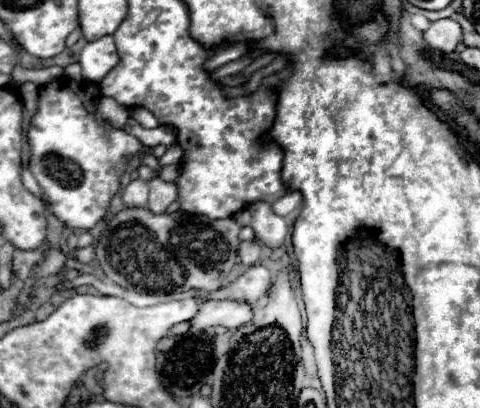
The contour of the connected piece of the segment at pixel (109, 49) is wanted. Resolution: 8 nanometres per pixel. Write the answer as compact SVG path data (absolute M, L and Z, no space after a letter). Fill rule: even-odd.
M103 36L99 40L87 42L85 48L81 50L81 58L79 58L79 64L83 68L83 78L87 82L103 80L103 76L111 68L115 68L117 62L119 62L119 56L115 50L113 36Z

